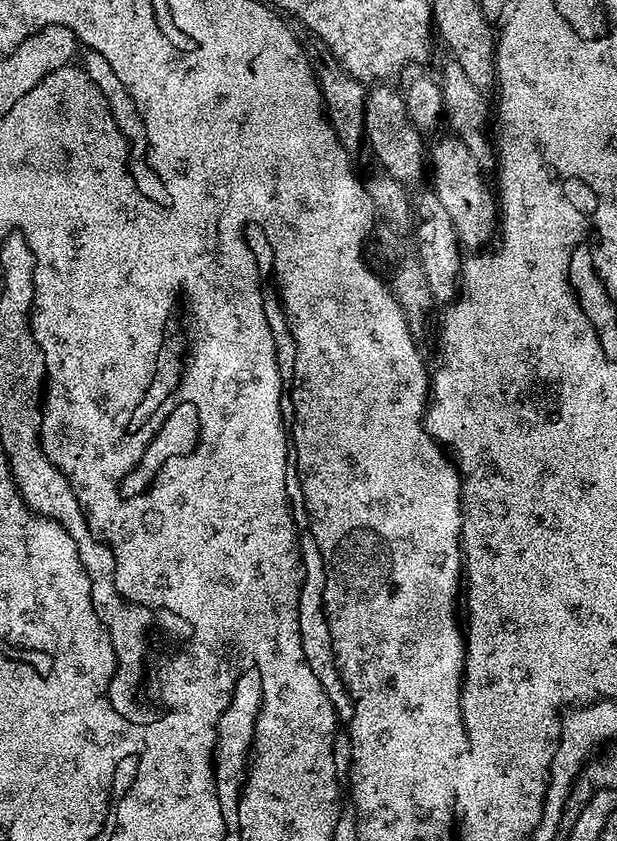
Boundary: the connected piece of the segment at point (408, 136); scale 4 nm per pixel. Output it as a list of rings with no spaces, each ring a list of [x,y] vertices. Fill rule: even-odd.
[[[388,84],[373,85],[365,95],[364,132],[369,149],[372,148],[381,169],[405,186],[413,186],[425,173],[426,144],[423,133],[411,120],[403,95],[388,87]]]

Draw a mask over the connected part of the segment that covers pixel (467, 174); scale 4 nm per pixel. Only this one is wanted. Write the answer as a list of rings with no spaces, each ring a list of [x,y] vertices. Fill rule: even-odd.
[[[445,134],[436,145],[430,148],[431,191],[436,192],[443,208],[447,209],[461,245],[468,250],[480,250],[498,232],[498,200],[493,189],[484,181],[485,173],[474,162],[474,154],[456,136]],[[432,160],[432,164],[431,164]],[[432,166],[432,168],[431,168]],[[468,247],[468,248],[467,248]]]

